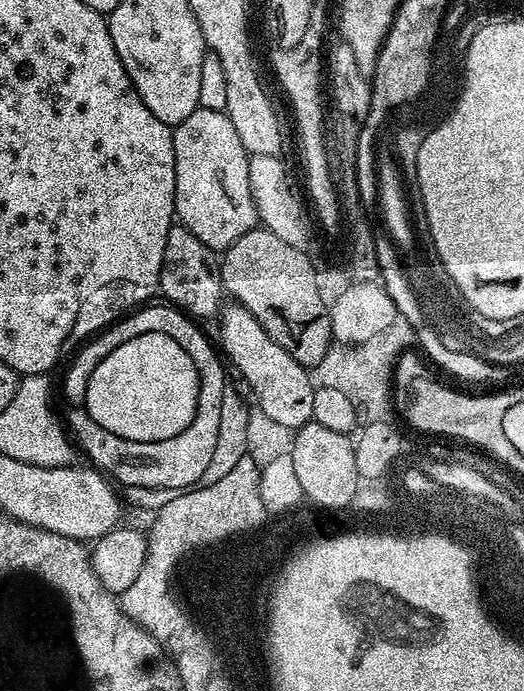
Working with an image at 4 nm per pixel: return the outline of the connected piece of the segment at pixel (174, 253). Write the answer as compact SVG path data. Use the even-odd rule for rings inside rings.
M173 226L166 238L166 250L162 254L159 295L189 317L219 317L222 311L220 299L225 299L224 284L220 280L220 260L217 253L202 238L198 238L183 226Z

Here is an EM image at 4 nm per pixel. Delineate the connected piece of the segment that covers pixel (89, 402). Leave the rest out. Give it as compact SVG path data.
M149 330L129 340L120 340L104 358L98 362L93 376L83 389L82 399L86 413L110 434L133 439L134 442L158 443L160 439L173 438L192 424L196 417L198 398L202 395L202 376L198 365L182 346L178 346L175 335Z

